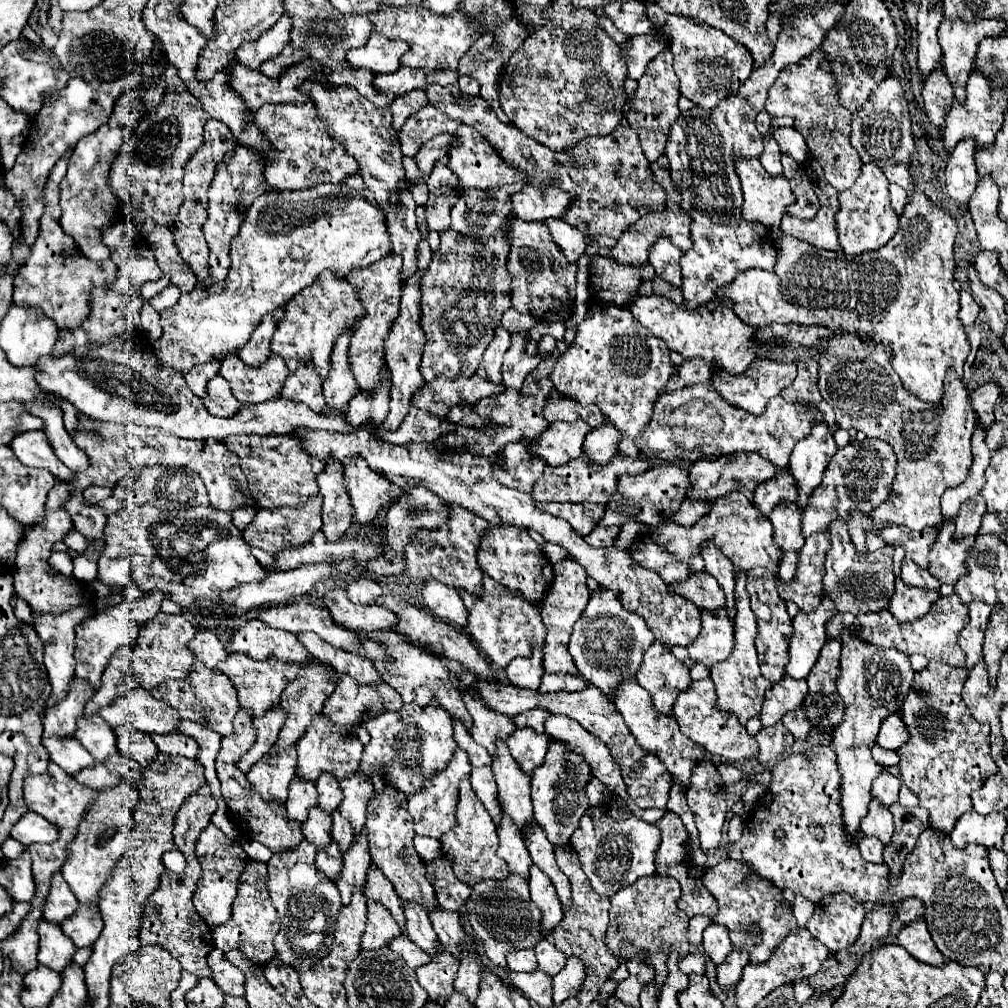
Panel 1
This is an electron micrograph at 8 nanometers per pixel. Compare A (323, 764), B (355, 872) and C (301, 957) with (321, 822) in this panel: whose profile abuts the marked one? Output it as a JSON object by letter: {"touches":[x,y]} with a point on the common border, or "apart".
{"A":"apart","B":"apart","C":{"touches":[310,842]}}

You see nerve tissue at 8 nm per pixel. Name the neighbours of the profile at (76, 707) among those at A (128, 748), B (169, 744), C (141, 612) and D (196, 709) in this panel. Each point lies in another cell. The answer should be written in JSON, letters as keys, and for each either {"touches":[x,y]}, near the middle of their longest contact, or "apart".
{"A":"apart","B":"apart","C":{"touches":[86,681]},"D":"apart"}

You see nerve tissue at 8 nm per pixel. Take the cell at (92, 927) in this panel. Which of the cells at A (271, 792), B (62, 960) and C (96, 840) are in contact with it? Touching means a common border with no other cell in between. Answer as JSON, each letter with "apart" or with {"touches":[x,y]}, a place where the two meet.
{"A":"apart","B":{"touches":[68,936]},"C":{"touches":[88,903]}}

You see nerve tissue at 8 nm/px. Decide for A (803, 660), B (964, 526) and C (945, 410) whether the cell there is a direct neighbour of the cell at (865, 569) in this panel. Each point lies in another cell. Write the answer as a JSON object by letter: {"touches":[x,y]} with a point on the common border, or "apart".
{"A":{"touches":[833,602]},"B":"apart","C":{"touches":[852,542]}}

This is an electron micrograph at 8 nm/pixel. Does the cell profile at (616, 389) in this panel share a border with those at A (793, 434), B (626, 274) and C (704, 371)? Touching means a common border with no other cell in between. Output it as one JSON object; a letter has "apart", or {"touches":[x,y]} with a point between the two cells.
{"A":{"touches":[640,434]},"B":{"touches":[611,301]},"C":{"touches":[670,379]}}

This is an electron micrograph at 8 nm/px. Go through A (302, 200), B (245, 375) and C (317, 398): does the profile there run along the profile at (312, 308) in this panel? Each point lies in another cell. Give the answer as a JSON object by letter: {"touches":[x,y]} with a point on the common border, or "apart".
{"A":{"touches":[312,284]},"B":{"touches":[282,359]},"C":{"touches":[314,367]}}

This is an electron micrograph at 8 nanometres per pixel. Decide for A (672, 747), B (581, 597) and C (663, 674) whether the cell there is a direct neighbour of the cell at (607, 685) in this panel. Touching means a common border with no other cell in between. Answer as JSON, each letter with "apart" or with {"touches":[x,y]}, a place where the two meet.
{"A":{"touches":[620,684]},"B":{"touches":[570,636]},"C":{"touches":[642,659]}}

